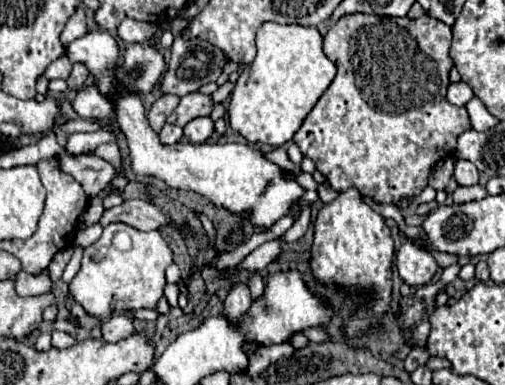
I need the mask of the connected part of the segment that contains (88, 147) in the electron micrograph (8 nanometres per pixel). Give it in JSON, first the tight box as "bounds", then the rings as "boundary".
{"bounds":[65,130,115,154],"boundary":[[[99,130],[99,132],[93,132],[93,134],[71,134],[67,144],[65,144],[65,150],[69,154],[89,154],[99,144],[105,144],[105,142],[111,142],[111,140],[115,140],[115,136],[111,136],[105,130]]]}

